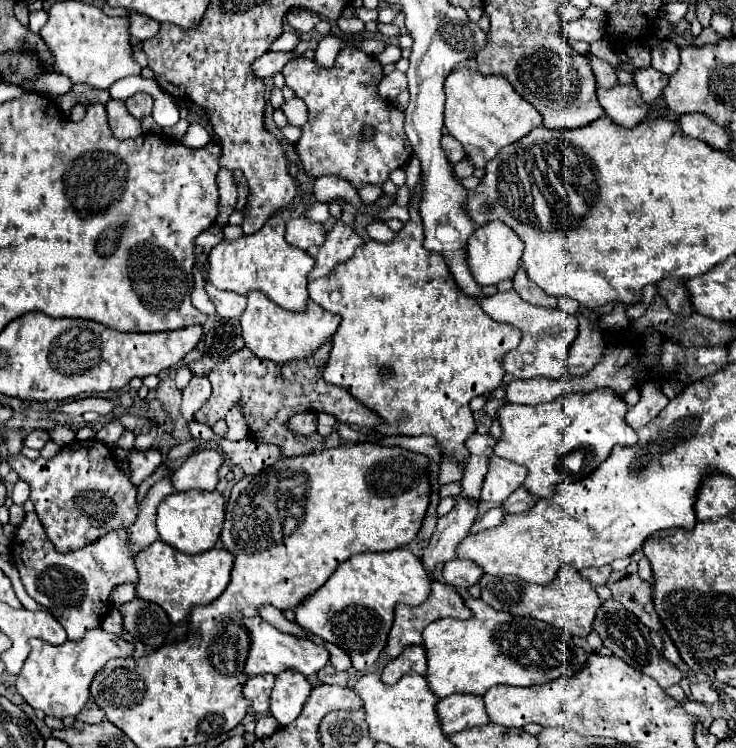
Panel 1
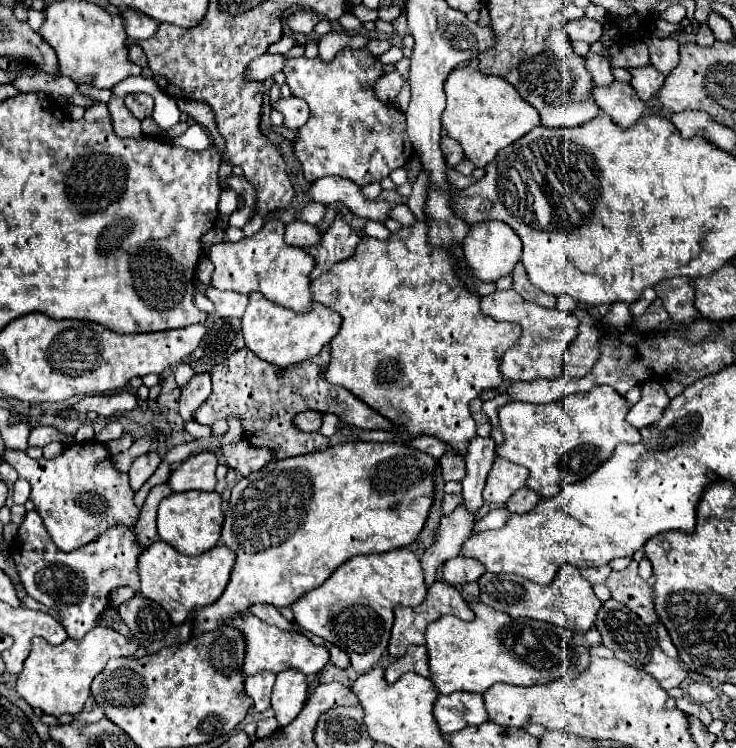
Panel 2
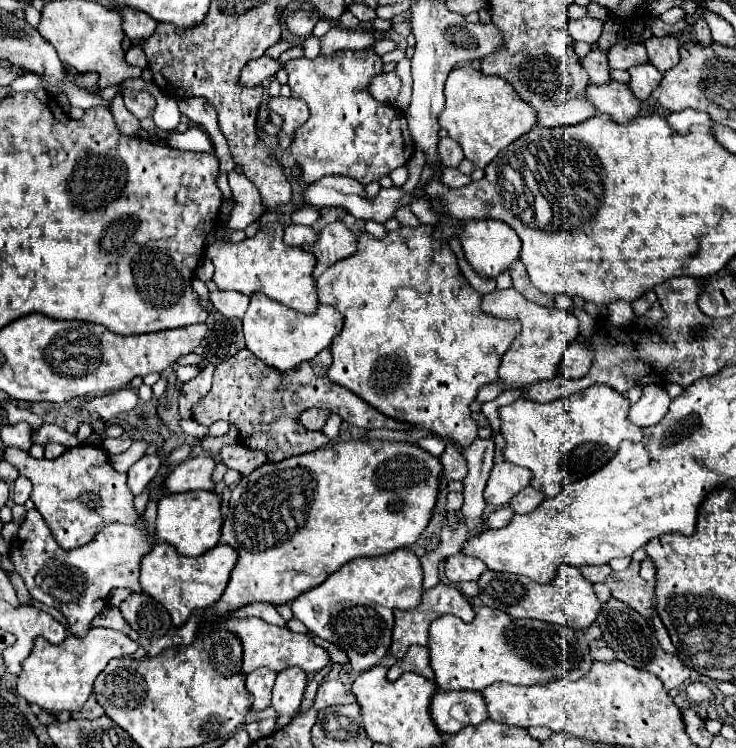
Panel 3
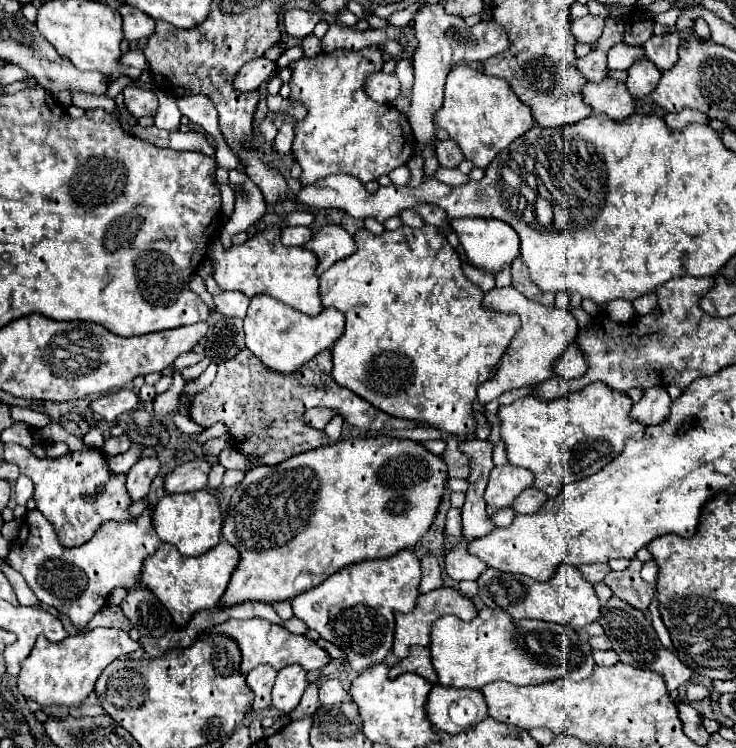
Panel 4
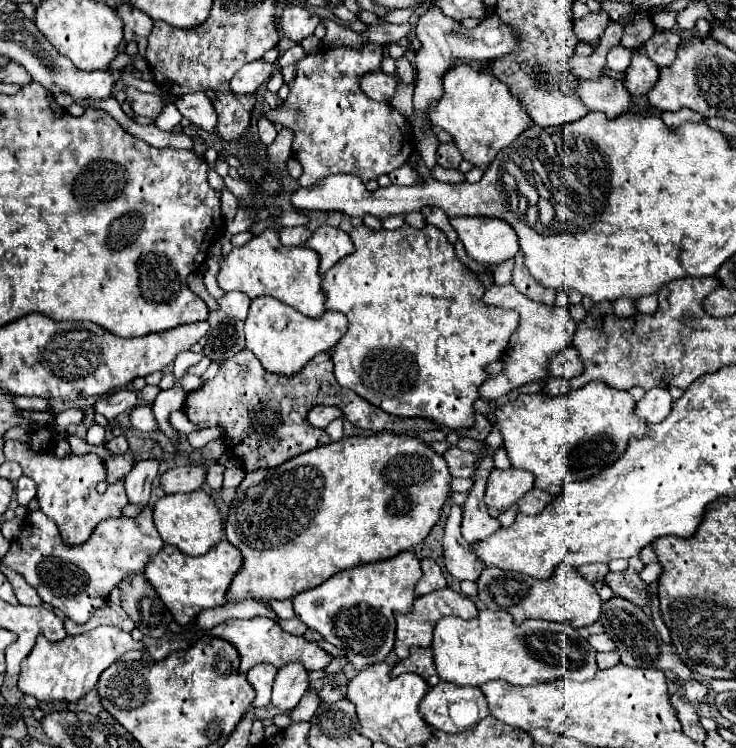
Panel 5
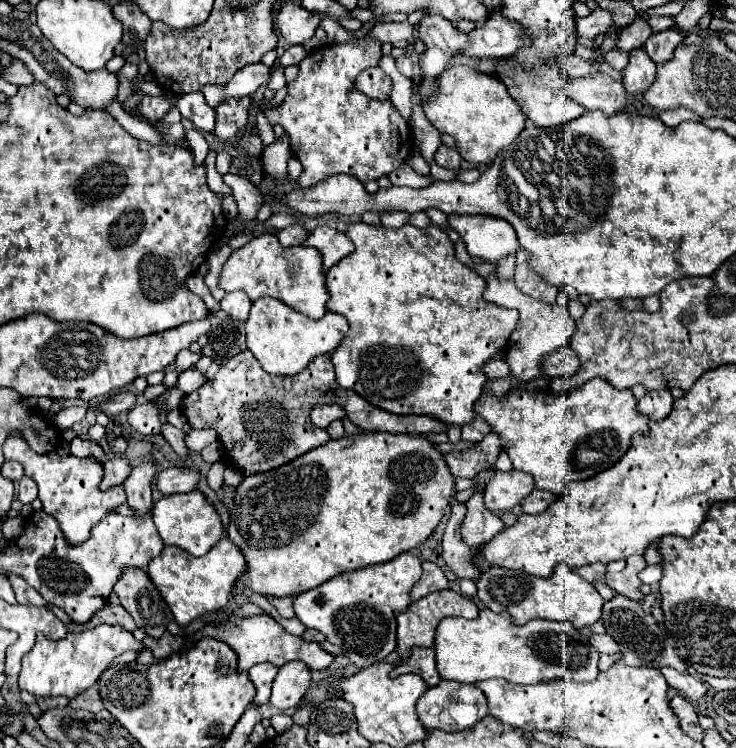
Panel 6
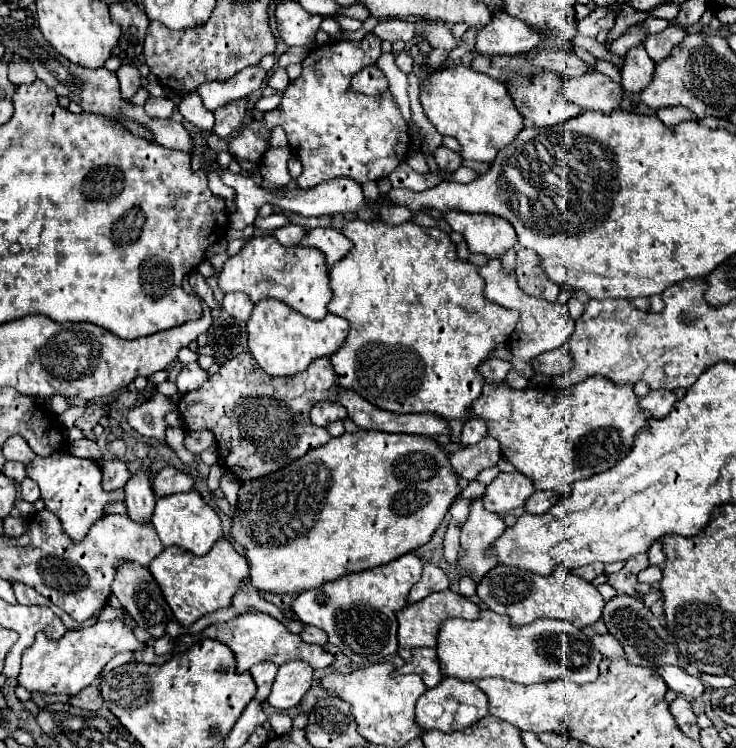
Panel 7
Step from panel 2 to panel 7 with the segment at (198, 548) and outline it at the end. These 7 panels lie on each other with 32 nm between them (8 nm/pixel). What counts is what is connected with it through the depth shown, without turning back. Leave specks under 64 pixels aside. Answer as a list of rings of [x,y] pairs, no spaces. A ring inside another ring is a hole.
[[[196,490],[188,494],[170,494],[160,498],[152,514],[152,524],[156,526],[156,532],[164,546],[180,546],[196,556],[208,554],[210,548],[216,544],[216,540],[224,536],[216,510],[208,506]]]

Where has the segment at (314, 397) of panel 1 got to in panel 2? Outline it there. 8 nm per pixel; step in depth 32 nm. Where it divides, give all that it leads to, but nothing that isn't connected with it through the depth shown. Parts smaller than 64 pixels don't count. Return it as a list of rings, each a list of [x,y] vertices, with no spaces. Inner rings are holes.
[[[242,348],[240,352],[234,352],[234,356],[230,356],[226,362],[216,364],[210,370],[212,394],[196,410],[194,420],[206,426],[212,426],[216,420],[236,414],[242,418],[242,424],[246,428],[246,440],[254,446],[274,448],[276,458],[300,456],[300,454],[310,454],[314,450],[326,448],[326,446],[308,446],[312,436],[292,426],[292,418],[304,410],[332,412],[340,418],[340,422],[366,428],[366,430],[390,428],[390,422],[384,416],[368,408],[346,388],[334,386],[324,378],[328,362],[330,362],[330,348],[322,348],[320,354],[316,354],[312,360],[304,360],[300,364],[292,364],[292,368],[280,370],[274,364],[260,360],[248,348]]]

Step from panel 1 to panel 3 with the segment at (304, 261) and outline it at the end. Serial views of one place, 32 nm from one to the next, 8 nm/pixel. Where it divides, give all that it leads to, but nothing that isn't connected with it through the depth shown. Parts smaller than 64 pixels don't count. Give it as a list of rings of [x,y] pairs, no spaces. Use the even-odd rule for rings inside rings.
[[[268,222],[252,238],[246,238],[238,244],[220,242],[220,240],[208,244],[206,256],[216,266],[212,280],[218,286],[218,290],[236,290],[246,296],[254,292],[262,292],[270,300],[276,300],[296,312],[312,314],[318,306],[314,278],[312,278],[316,258],[302,248],[286,246],[282,242],[282,232],[284,226],[280,222]]]

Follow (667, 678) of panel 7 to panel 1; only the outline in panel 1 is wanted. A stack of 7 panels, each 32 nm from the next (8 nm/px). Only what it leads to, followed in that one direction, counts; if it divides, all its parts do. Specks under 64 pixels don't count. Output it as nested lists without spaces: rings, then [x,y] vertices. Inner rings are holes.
[[[698,682],[698,684],[692,684],[690,694],[692,694],[692,700],[702,702],[702,704],[708,704],[708,706],[710,706],[710,704],[716,704],[716,702],[720,700],[718,690],[716,690],[712,684],[708,684],[708,682]]]

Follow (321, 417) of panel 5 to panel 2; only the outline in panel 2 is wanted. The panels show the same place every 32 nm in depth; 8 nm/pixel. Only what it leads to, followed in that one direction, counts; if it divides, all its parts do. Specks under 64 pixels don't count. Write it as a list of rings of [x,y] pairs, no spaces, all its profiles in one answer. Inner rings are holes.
[[[306,410],[306,412],[300,412],[300,414],[294,418],[294,424],[296,424],[296,428],[300,428],[302,432],[316,432],[316,430],[320,428],[320,416],[322,416],[322,412]]]

